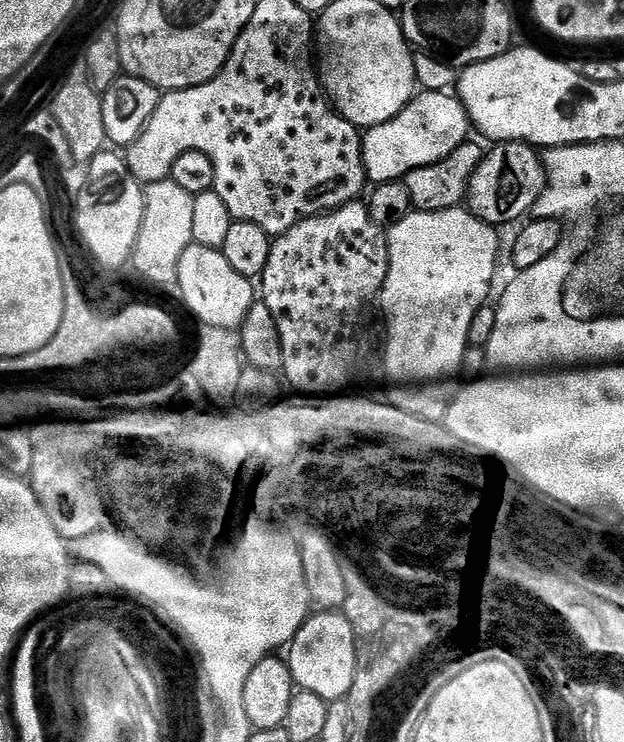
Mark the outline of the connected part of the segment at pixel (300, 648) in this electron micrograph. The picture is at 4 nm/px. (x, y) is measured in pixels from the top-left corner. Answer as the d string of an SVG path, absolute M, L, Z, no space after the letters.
M320 610L309 615L298 630L287 649L286 663L292 672L297 689L318 694L326 701L343 700L352 688L357 674L356 639L357 634L351 622L340 610Z

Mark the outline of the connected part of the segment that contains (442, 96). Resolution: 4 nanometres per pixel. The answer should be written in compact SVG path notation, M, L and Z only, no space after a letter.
M417 91L407 104L390 122L367 129L362 136L362 158L364 175L373 185L385 184L391 180L403 181L410 170L418 166L430 166L446 154L454 154L458 146L469 139L470 121L468 111L460 97L451 91Z

